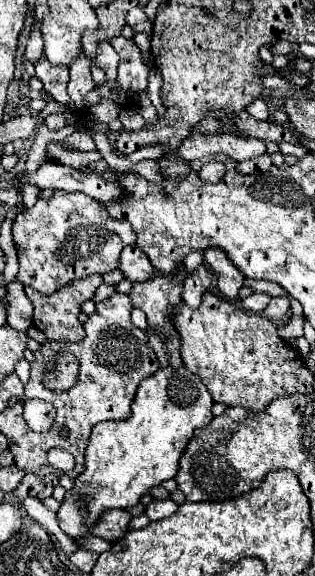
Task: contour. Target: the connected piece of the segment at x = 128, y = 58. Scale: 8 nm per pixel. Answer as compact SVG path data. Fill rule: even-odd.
M112 37L108 43L116 49L120 55L118 65L118 85L126 93L128 104L133 104L130 95L136 95L138 91L146 91L148 85L148 67L140 59L140 49L132 39L124 37Z

